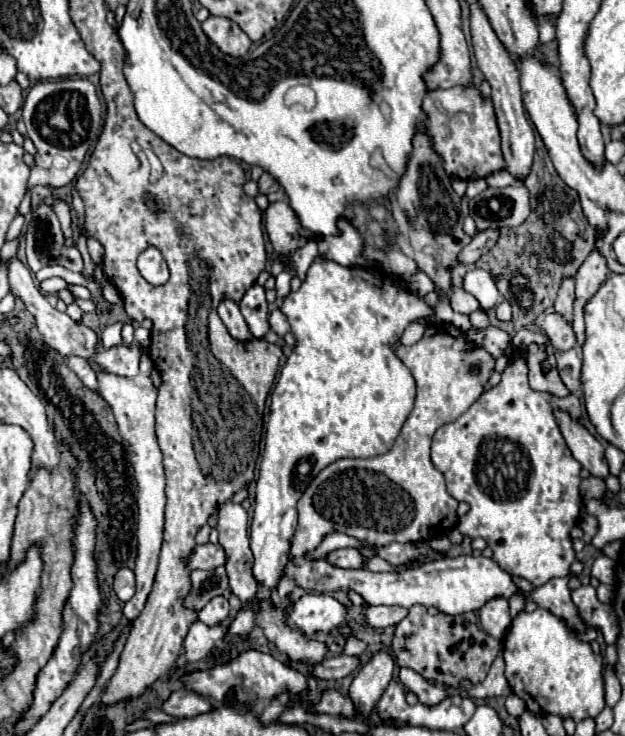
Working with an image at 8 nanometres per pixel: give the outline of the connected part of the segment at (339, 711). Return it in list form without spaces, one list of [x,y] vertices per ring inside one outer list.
[[[326,690],[320,696],[320,700],[310,706],[310,710],[322,712],[322,714],[332,714],[332,716],[346,716],[346,718],[356,718],[358,716],[352,700],[348,696],[342,696],[336,690]]]

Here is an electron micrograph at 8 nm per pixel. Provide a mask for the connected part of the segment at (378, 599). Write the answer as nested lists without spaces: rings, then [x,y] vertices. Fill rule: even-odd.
[[[308,556],[300,558],[290,558],[284,574],[300,588],[312,590],[312,592],[358,592],[368,604],[398,604],[402,608],[410,608],[414,604],[424,604],[424,606],[434,606],[444,614],[464,614],[464,612],[474,612],[484,606],[484,602],[504,596],[510,598],[516,594],[520,588],[512,582],[512,576],[504,572],[494,560],[484,558],[484,556],[458,556],[458,558],[438,558],[432,562],[422,564],[416,570],[406,570],[406,572],[370,572],[370,570],[344,570],[338,566],[332,566],[328,558],[318,558],[312,560]]]

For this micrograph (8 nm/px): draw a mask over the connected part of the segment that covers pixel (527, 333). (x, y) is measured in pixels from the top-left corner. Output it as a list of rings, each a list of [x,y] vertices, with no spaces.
[[[538,328],[518,330],[518,332],[514,334],[514,338],[512,338],[512,344],[514,344],[516,348],[528,348],[528,344],[532,344],[532,342],[536,342],[536,344],[544,344],[546,350],[548,350],[548,356],[550,356],[550,358],[544,362],[544,368],[556,366],[556,360],[554,360],[554,348],[552,348],[550,340],[548,340]]]

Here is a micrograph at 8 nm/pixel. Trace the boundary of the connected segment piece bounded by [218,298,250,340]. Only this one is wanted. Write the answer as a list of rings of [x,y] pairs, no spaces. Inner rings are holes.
[[[222,298],[220,306],[218,306],[218,314],[222,318],[222,322],[226,324],[226,328],[230,330],[230,334],[238,340],[248,340],[250,338],[250,330],[248,324],[244,322],[244,316],[240,314],[240,308],[236,302]]]

